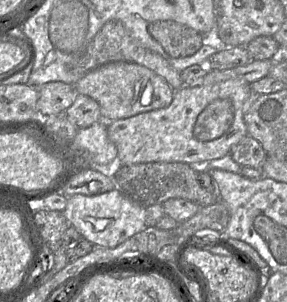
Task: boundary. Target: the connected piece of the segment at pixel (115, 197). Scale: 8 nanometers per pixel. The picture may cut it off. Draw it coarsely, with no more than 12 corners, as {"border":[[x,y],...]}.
{"border":[[116,188],[67,197],[84,238],[115,247],[148,226],[146,207]]}

